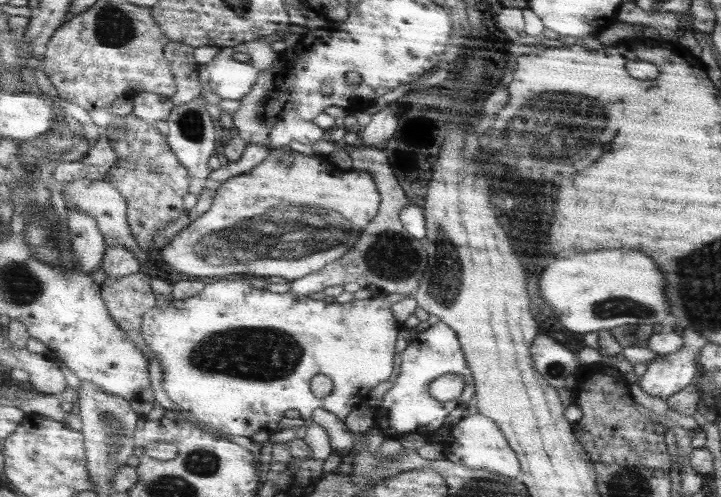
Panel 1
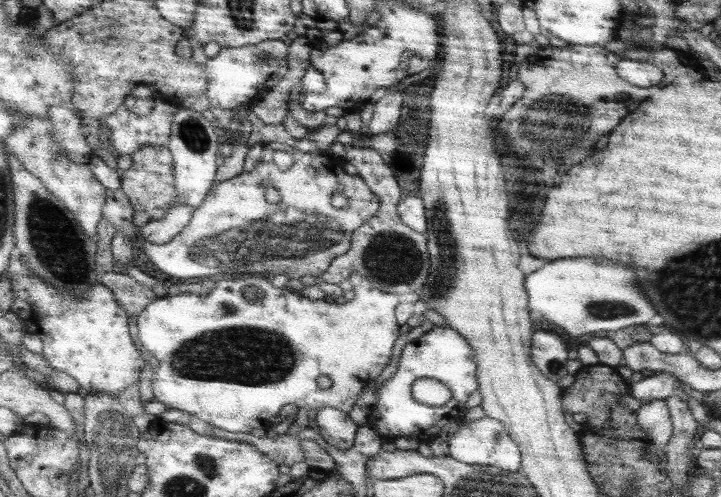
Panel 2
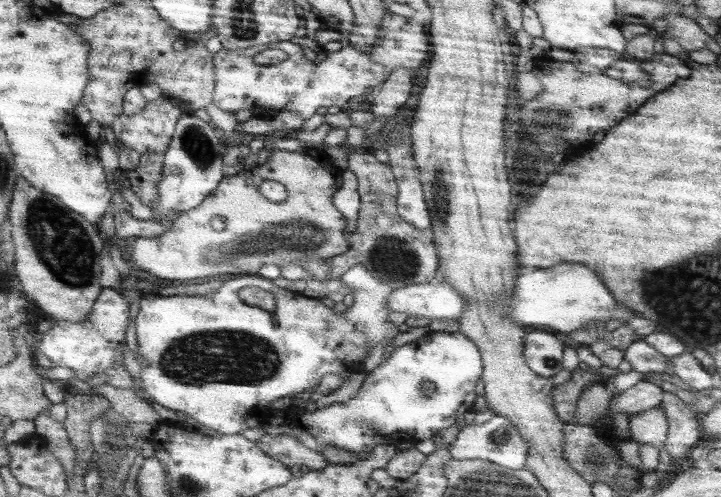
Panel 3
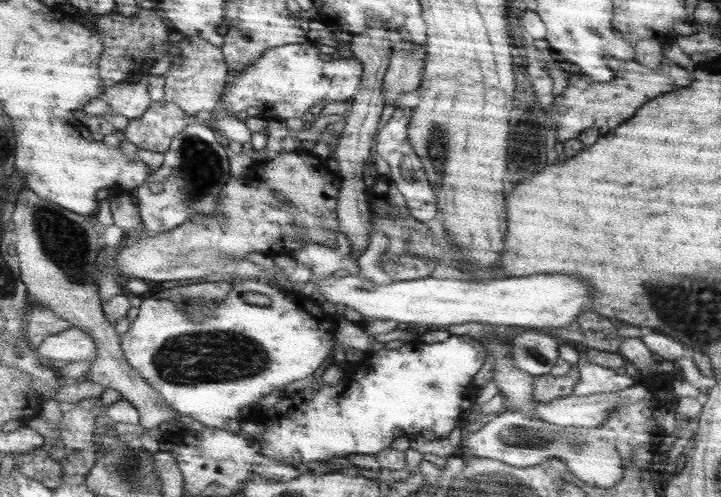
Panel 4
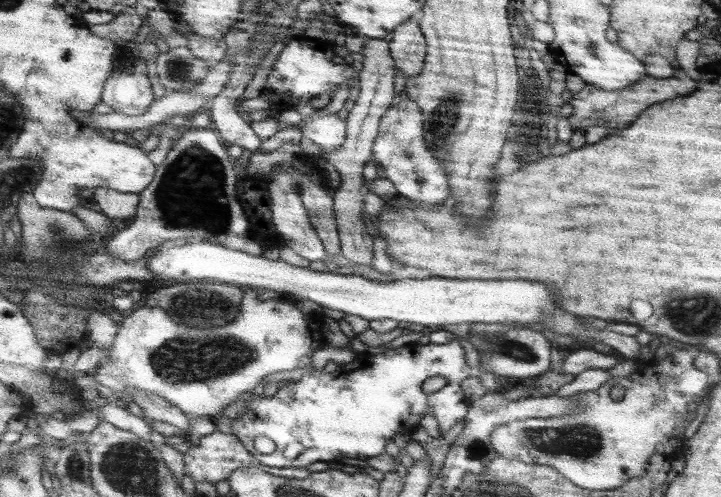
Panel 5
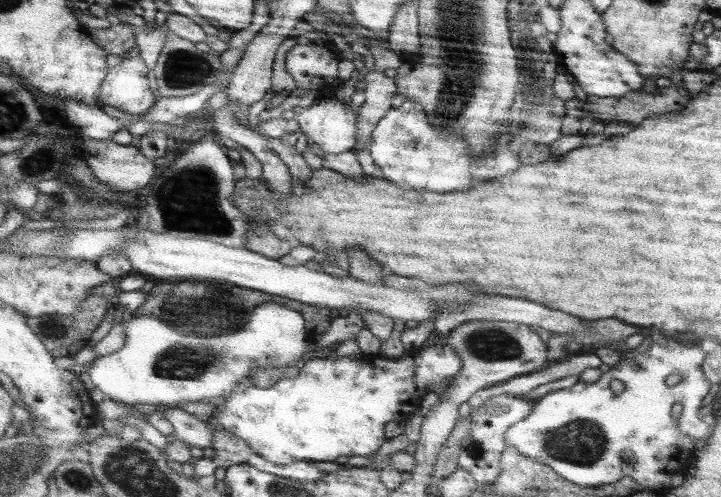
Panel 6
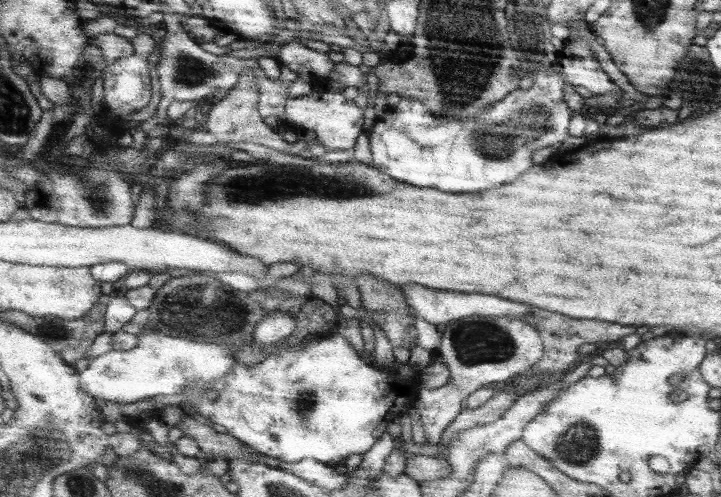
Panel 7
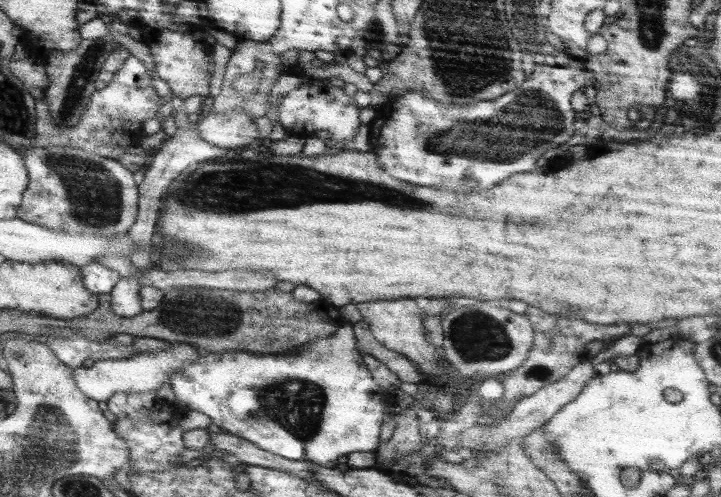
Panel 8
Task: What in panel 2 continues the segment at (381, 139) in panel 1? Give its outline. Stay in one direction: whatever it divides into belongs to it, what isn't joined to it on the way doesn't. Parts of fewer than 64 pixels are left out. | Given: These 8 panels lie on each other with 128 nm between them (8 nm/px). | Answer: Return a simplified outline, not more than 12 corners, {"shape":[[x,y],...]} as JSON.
{"shape":[[403,90],[373,104],[366,123],[369,136],[388,132],[399,122]]}

